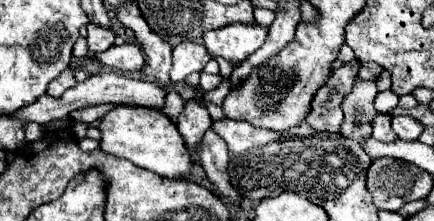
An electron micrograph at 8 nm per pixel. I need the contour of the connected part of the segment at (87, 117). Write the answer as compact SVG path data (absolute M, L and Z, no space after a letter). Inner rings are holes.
M100 104L90 106L84 109L78 109L70 113L69 117L76 122L92 123L100 119L106 112L110 111L116 106L115 104Z

